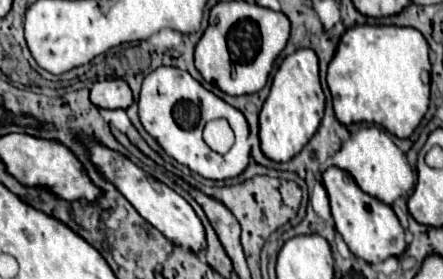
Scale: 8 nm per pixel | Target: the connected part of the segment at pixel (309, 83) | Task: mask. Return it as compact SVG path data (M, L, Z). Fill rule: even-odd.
M300 48L286 56L272 78L270 94L260 110L260 148L274 162L294 158L316 134L324 116L324 92L318 76L318 58L314 50Z

